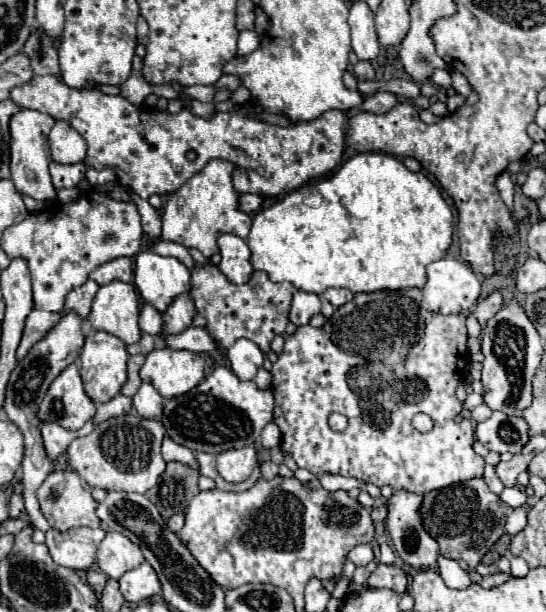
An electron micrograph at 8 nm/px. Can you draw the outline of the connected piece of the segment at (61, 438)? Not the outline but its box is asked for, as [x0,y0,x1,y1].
[42,419,98,459]

